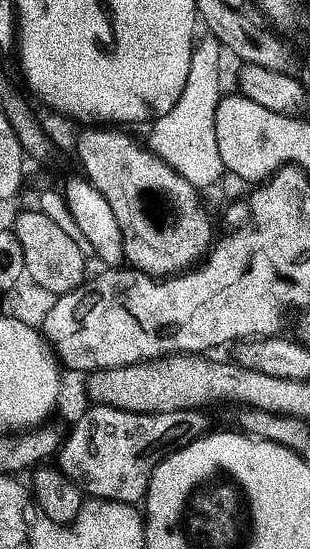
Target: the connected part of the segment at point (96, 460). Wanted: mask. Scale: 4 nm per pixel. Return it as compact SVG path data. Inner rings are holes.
M94 405L75 423L66 446L58 453L57 468L91 498L121 501L124 505L145 502L150 481L164 454L211 432L212 426L204 414L188 409L179 413L133 413Z

